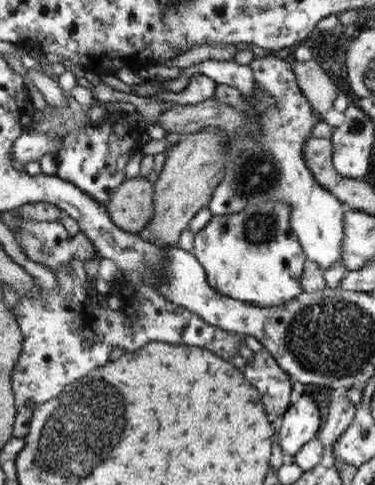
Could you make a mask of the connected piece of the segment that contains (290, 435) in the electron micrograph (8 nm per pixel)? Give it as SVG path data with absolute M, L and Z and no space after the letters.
M301 395L291 409L282 415L279 445L282 453L294 456L320 432L321 415L309 395Z

